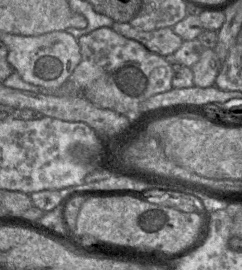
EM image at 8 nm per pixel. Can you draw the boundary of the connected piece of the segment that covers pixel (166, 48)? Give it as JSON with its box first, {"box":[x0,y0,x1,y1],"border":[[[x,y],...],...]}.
{"box":[111,22,184,57],"border":[[[114,22],[111,28],[120,35],[141,43],[149,51],[163,57],[174,54],[184,41],[173,32],[172,27],[143,31],[132,27],[130,23]]]}

